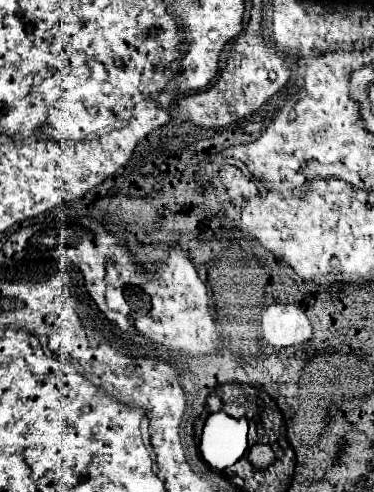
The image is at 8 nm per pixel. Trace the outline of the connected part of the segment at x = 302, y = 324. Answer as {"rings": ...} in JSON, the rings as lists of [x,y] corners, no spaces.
{"rings":[[[275,303],[264,309],[259,317],[261,336],[273,346],[291,346],[307,342],[313,334],[305,312],[294,304]]]}

